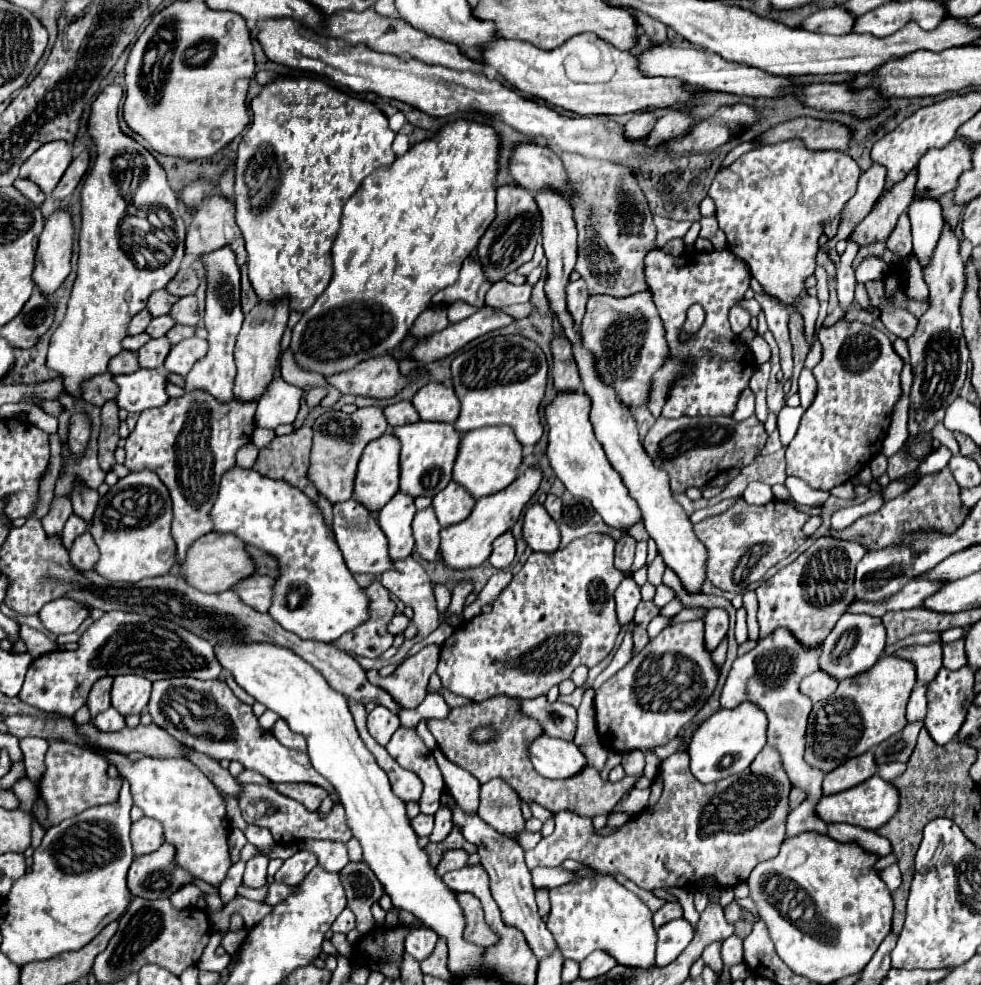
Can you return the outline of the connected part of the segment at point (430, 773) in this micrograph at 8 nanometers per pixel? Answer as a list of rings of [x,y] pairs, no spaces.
[[[399,728],[385,750],[397,760],[399,766],[415,772],[423,780],[423,796],[419,800],[423,814],[435,814],[441,804],[443,794],[443,776],[437,768],[435,758],[431,756],[429,748],[423,744],[423,740],[417,736],[415,730]]]

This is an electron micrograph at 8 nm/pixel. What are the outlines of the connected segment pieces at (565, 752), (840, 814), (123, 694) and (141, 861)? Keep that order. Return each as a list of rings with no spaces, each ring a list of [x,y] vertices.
[[[541,734],[527,746],[533,768],[545,778],[569,778],[577,774],[585,764],[585,756],[573,742],[551,738]]]
[[[875,774],[867,782],[861,782],[859,786],[853,786],[839,794],[823,796],[819,800],[815,812],[823,822],[849,822],[849,824],[861,826],[865,830],[877,830],[877,828],[885,826],[891,820],[891,816],[895,816],[897,808],[899,808],[899,792],[895,790],[895,786],[891,782],[887,782]]]
[[[117,676],[111,688],[111,706],[123,716],[141,714],[151,696],[151,682],[139,676]]]
[[[163,844],[159,850],[135,858],[127,876],[131,894],[147,900],[169,898],[179,886],[191,882],[193,876],[175,866],[173,854],[175,850],[169,844]]]

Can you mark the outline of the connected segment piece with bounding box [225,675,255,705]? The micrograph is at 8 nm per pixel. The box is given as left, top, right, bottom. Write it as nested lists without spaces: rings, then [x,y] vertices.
[[[228,675],[225,679],[227,685],[231,688],[235,696],[239,698],[245,704],[253,705],[255,703],[255,699],[246,693],[244,689],[239,687],[239,685],[235,682],[234,678],[231,675]]]

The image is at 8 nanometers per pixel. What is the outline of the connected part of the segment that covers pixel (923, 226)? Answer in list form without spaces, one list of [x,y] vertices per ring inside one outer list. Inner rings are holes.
[[[913,198],[907,214],[913,228],[913,256],[927,266],[943,228],[941,204],[935,198]]]

